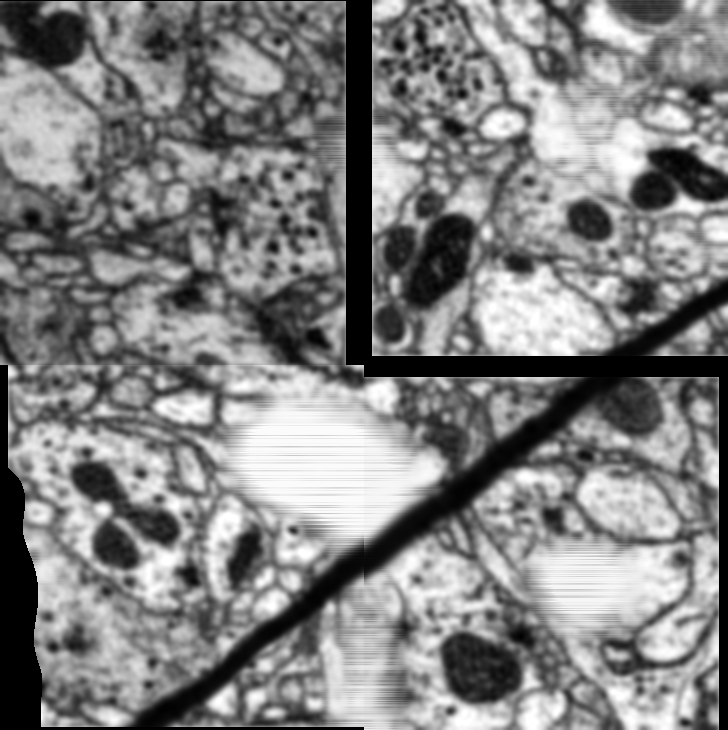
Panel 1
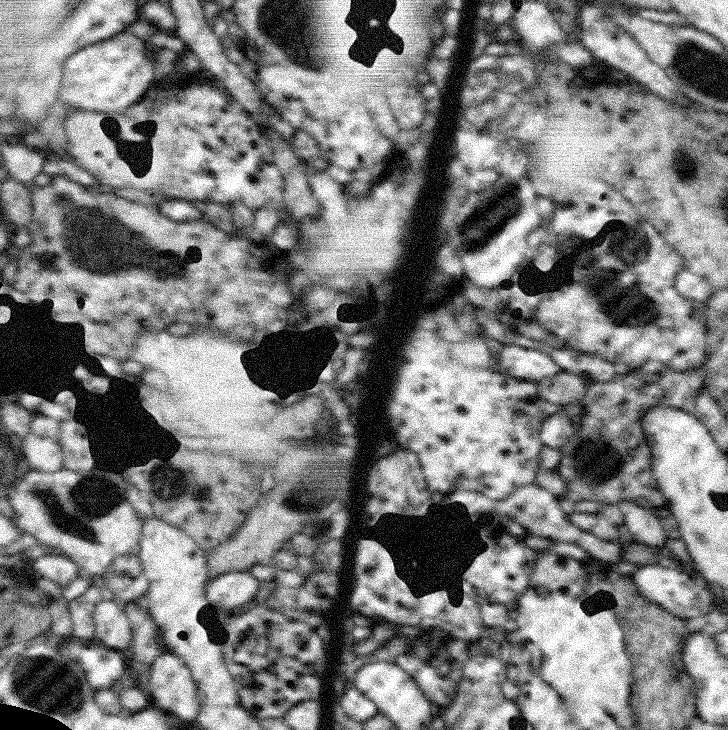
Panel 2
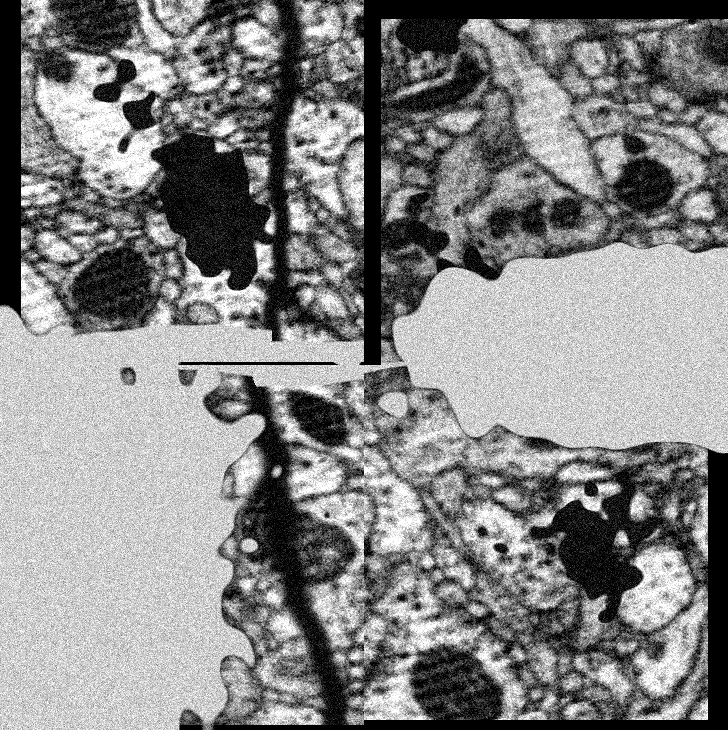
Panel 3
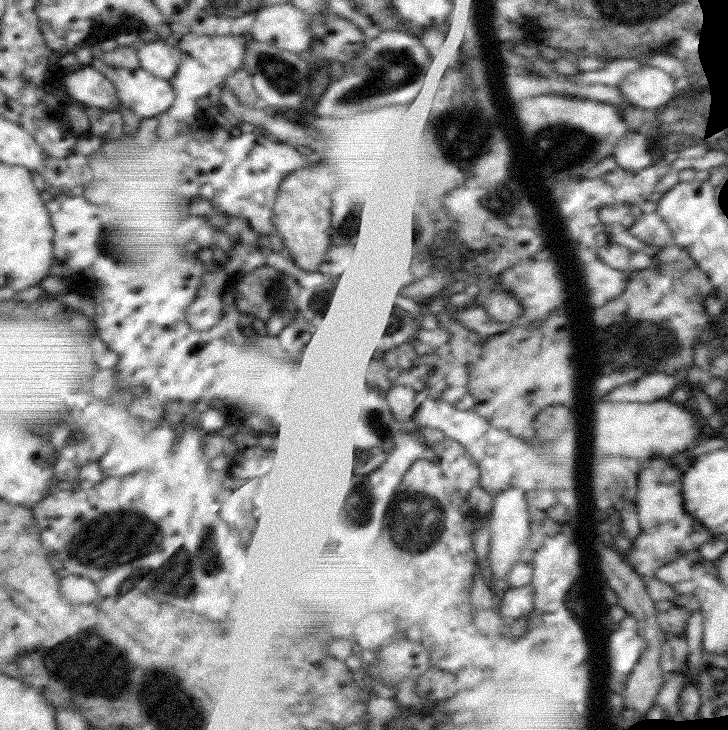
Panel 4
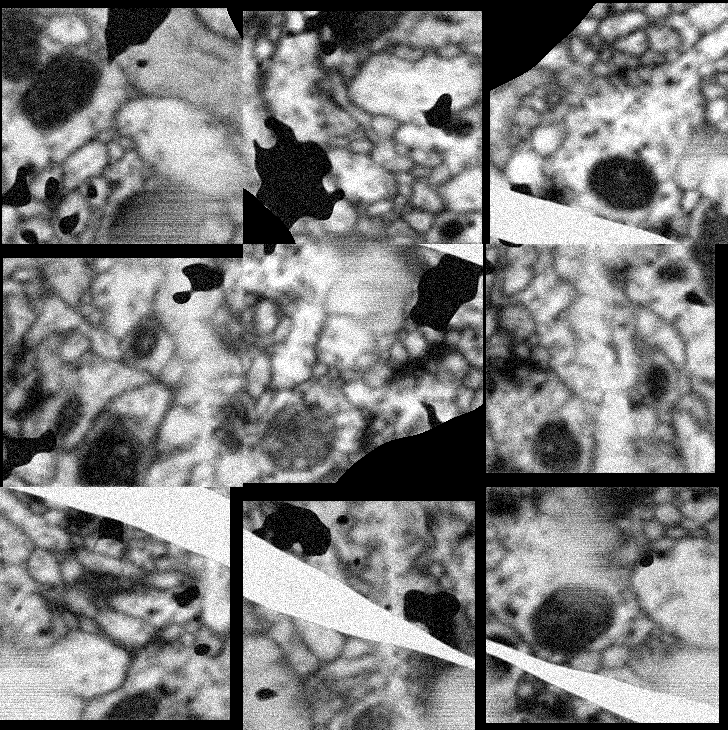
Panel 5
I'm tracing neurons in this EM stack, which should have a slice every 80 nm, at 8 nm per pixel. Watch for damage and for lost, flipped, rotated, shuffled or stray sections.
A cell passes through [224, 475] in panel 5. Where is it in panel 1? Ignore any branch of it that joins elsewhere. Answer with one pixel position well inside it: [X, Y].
[391, 7]

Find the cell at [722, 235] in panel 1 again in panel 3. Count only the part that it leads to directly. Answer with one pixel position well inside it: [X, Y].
[700, 206]

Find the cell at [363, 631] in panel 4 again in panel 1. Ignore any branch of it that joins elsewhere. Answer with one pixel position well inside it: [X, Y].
[274, 608]

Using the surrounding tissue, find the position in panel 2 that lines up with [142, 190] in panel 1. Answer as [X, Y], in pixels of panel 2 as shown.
[489, 576]

